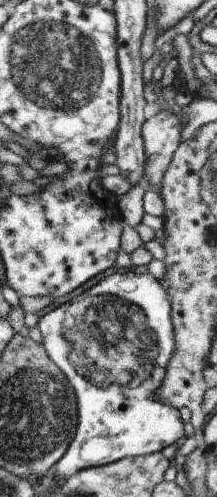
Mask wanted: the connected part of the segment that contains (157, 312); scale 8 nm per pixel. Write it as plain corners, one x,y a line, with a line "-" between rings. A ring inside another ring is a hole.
134,271
122,272
122,274
120,272
108,274
104,280
87,292
74,297
71,302
65,303
52,310
52,312
48,312
48,314
40,317
37,325
43,338
42,343
45,345
49,357
69,377
70,384
73,385
74,392
77,393
77,434
73,438
72,446
65,452
64,458
57,463
56,467
58,476
62,480
70,479
77,472
90,467
101,467
102,465
107,465
126,457
149,455
150,453
161,451
184,436
184,422
180,418
180,412
173,406
166,405
165,402
159,401
155,397
155,390
160,386
164,378
166,365
176,348
172,324
172,308
168,292
156,277
153,277
150,273
136,274

